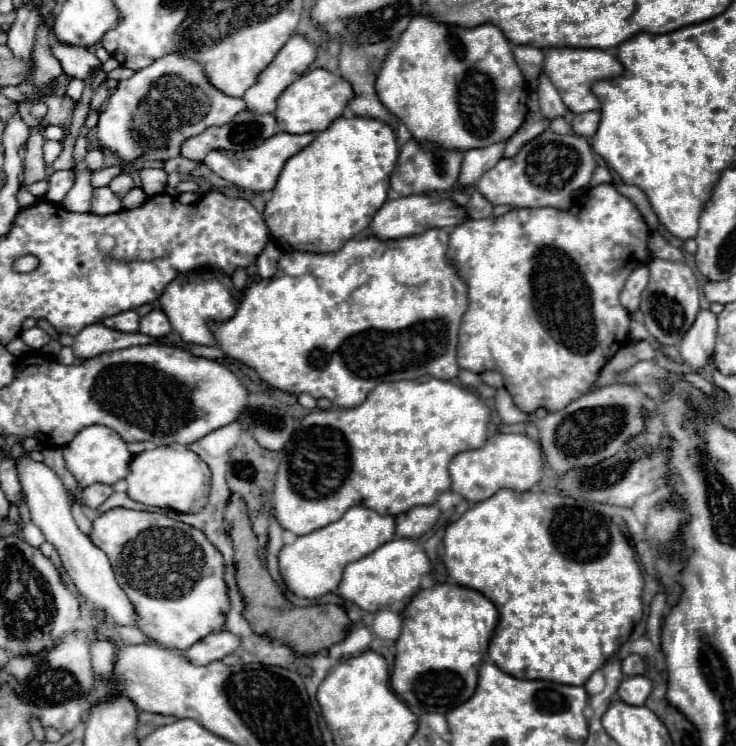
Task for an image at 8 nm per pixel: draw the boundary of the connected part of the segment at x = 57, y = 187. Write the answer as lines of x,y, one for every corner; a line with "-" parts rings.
69,169
69,171
59,171
59,173
53,173
49,177
49,191
47,191
47,199
51,203
61,203
63,197
67,195
67,191
73,187
75,183
75,171

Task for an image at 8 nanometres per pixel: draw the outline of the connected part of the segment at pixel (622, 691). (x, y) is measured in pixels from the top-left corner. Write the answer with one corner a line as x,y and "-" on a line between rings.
645,675
625,677
617,689
617,697
627,705
645,705
651,689
653,689
653,683

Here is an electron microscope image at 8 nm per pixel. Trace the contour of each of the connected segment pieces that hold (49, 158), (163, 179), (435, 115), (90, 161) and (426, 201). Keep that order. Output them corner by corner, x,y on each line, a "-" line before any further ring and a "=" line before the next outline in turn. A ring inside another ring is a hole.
45,141
45,145
43,145
43,153
45,153
45,161
47,161
47,165
49,163
53,163
57,157
59,157
59,153
61,153
61,141
=
143,169
141,171
141,181
143,181
143,191
147,197
155,197
165,193
167,187
167,173
163,169
=
417,15
403,31
397,47
387,55
377,75
377,95
381,103
397,115
415,141
437,143
441,149
479,149
497,141
507,141
517,133
527,117
527,85
515,63
511,43
495,25
479,25
475,29
445,27
431,17
=
91,149
91,151
87,153
85,161
87,161
87,167
89,167
89,171
99,171
99,169
103,167
103,153
101,153
101,151
95,151
95,149
=
409,195
409,197
399,197
399,199
389,199
385,205
375,213
373,221
369,223
365,235
377,237
379,241
391,241
391,239
401,239
401,237
411,237
411,235
421,235
425,229
443,229
443,227
455,227
465,219
465,209
455,205
449,199
437,199
429,195

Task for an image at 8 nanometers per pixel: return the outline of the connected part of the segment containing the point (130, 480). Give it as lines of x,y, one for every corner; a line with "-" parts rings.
157,447
133,457
127,475
127,495
147,507
173,509
179,513
197,513
205,507
211,489
211,471
207,463
185,447

